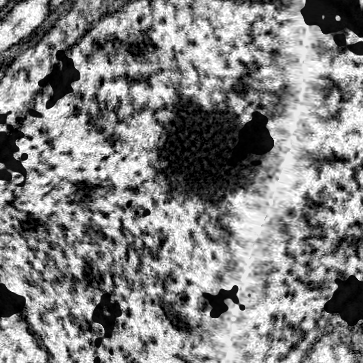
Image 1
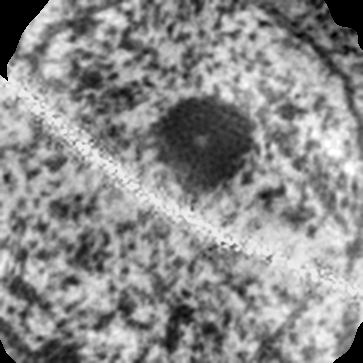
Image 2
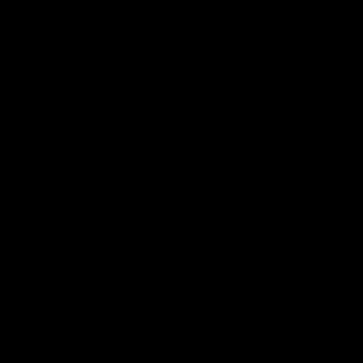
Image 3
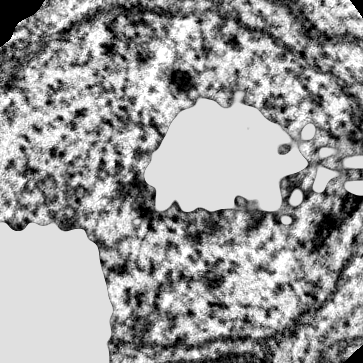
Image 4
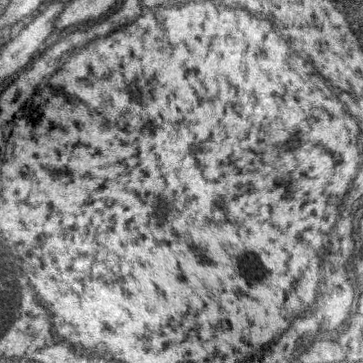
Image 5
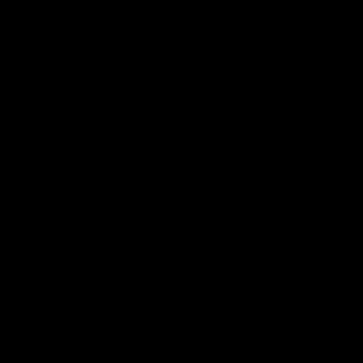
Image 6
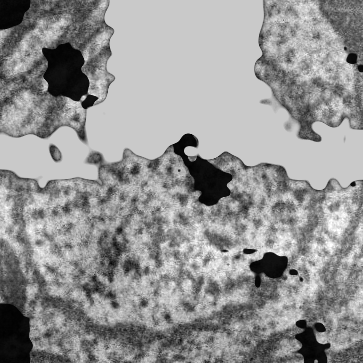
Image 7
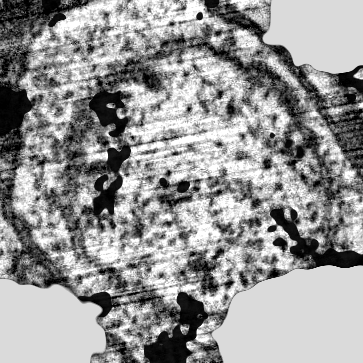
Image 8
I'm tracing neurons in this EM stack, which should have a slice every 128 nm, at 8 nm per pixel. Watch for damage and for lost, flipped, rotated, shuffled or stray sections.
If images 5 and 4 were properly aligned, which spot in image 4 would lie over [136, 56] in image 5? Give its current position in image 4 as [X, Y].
[222, 304]

